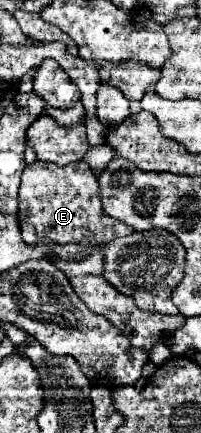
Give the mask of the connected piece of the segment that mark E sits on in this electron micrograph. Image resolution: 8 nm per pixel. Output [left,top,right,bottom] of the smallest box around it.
[17,162,133,244]

